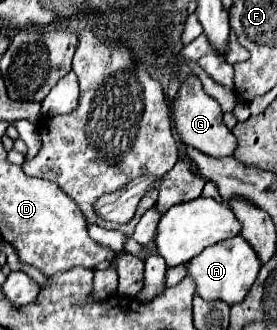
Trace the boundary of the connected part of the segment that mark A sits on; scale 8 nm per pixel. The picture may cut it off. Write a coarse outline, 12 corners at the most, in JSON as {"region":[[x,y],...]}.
{"region":[[242,238],[208,246],[188,266],[196,294],[242,302],[260,258]]}

